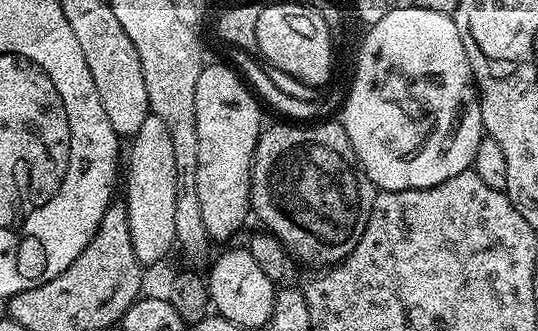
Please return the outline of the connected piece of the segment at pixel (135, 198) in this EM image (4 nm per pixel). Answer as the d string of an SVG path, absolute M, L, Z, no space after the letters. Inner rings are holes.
M148 115L146 122L138 126L138 130L130 137L132 153L126 156L126 172L128 168L128 217L130 218L130 236L134 242L134 254L142 266L156 264L176 244L174 234L174 201L178 199L178 170L174 170L174 142L170 139L170 130L166 130L166 122L162 118Z

